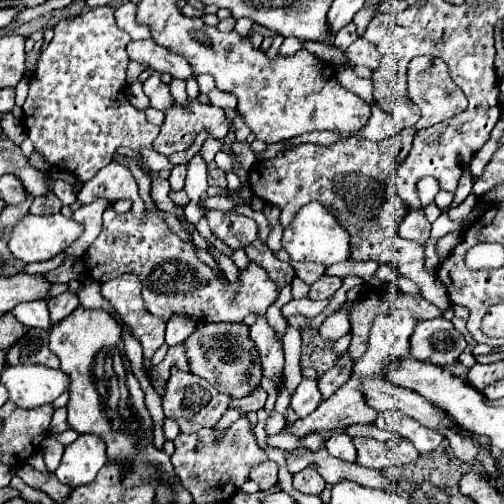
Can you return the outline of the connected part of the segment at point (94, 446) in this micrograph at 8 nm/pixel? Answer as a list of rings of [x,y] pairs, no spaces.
[[[83,434],[69,446],[65,446],[63,458],[55,476],[59,482],[77,488],[87,485],[97,476],[97,472],[105,466],[105,442],[97,436]]]

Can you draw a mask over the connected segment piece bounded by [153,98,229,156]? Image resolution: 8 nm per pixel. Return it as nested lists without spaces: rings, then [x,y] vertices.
[[[189,98],[185,108],[179,102],[173,102],[173,106],[165,110],[161,134],[153,142],[153,150],[163,156],[189,150],[203,130],[207,130],[211,138],[225,138],[229,126],[223,110],[205,106],[197,98]]]

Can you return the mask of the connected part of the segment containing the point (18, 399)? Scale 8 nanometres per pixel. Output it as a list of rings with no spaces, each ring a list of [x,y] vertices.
[[[21,364],[3,370],[1,382],[9,390],[9,400],[19,408],[37,408],[51,404],[69,388],[69,376],[63,370],[41,364]]]

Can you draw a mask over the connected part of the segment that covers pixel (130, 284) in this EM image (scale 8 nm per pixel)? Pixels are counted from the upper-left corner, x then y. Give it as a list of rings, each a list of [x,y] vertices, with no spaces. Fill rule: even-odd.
[[[121,274],[101,284],[101,296],[113,306],[119,320],[129,326],[131,334],[141,342],[143,358],[151,358],[151,354],[165,342],[166,323],[145,310],[139,278],[133,274]]]

